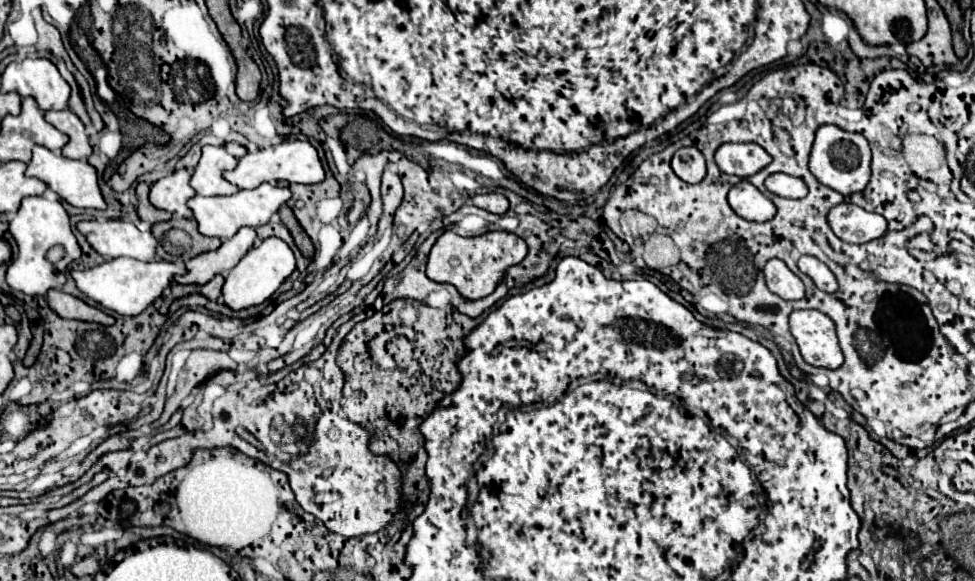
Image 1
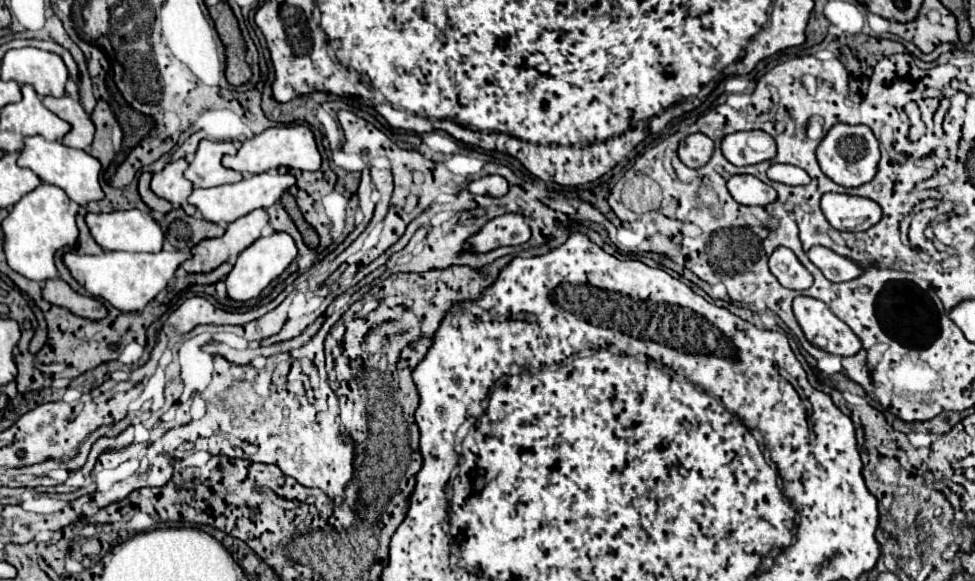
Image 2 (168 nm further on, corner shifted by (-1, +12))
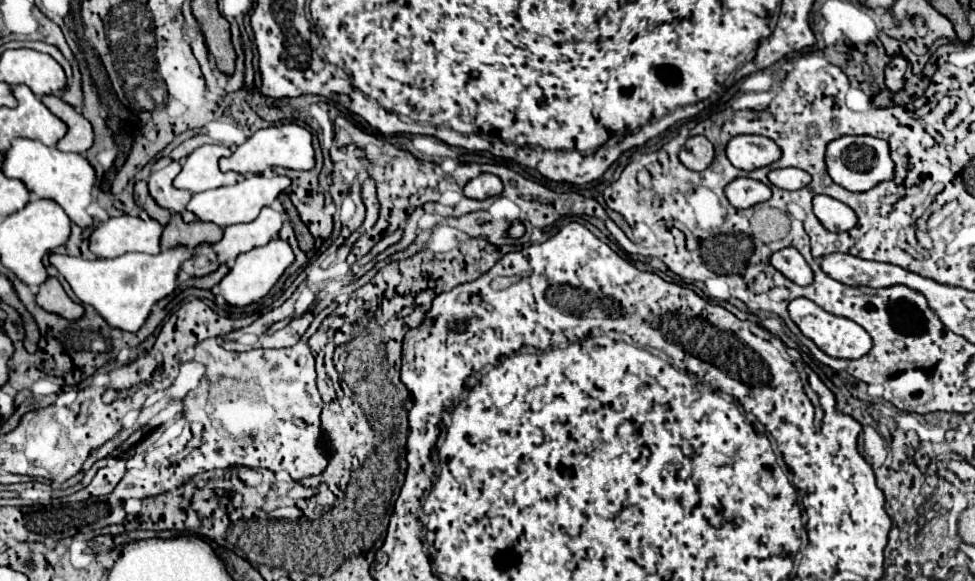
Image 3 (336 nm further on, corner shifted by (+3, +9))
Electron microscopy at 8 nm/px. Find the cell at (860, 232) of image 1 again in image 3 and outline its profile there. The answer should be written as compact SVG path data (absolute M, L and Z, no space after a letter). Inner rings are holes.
M815 196L813 214L829 232L847 232L857 224L857 214L831 196Z

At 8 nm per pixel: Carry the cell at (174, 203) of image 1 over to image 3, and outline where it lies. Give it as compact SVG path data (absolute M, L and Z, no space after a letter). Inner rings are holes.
M171 162L169 166L153 172L149 178L149 194L161 208L171 210L171 214L180 214L187 223L194 222L197 217L186 209L191 194L185 190L177 190L173 186L173 180L179 172L181 172L179 162Z

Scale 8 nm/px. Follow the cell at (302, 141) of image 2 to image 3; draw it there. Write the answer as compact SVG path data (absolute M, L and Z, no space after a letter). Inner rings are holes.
M281 124L281 126L269 126L257 130L251 138L247 138L245 144L241 144L229 158L219 160L219 168L223 172L239 172L239 174L261 174L265 168L281 166L291 170L311 170L315 166L313 158L313 146L311 146L311 132L299 124Z

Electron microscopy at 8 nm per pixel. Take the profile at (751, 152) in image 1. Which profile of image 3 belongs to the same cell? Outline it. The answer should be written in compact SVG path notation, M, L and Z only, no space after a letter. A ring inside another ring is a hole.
M735 136L725 148L729 162L739 170L755 170L779 160L781 150L767 136Z

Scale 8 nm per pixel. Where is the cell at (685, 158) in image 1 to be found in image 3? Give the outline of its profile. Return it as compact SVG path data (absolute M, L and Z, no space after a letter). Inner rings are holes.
M693 136L681 148L679 160L689 170L705 170L713 160L713 144L705 136Z

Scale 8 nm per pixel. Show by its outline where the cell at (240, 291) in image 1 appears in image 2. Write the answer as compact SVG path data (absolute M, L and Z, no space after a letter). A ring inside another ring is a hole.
M273 233L269 237L257 239L253 245L249 245L239 255L233 271L225 279L229 297L235 301L249 301L249 299L257 297L273 279L277 279L289 267L289 263L295 257L297 257L297 247L295 247L295 241L291 239L291 235L287 235L287 233Z

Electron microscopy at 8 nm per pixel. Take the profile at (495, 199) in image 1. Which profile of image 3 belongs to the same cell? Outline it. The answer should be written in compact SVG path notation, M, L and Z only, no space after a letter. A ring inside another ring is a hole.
M479 174L477 178L469 180L469 184L465 186L465 196L473 198L473 200L485 200L491 196L499 196L501 190L503 190L503 184L497 176Z

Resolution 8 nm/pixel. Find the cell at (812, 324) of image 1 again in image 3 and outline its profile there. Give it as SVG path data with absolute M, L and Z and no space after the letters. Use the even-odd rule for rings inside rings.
M795 298L789 302L789 314L791 320L799 326L799 330L811 338L819 350L823 350L825 354L833 356L833 358L861 358L871 350L871 338L869 334L855 322L841 318L841 316L833 316L829 312L825 312L821 306L817 306L815 302L807 300L807 298Z

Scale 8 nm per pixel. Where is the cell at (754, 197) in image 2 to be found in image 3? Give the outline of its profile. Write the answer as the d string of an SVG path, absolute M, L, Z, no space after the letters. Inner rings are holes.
M737 178L727 184L725 196L735 208L751 208L761 202L767 202L771 198L771 190L759 180Z

